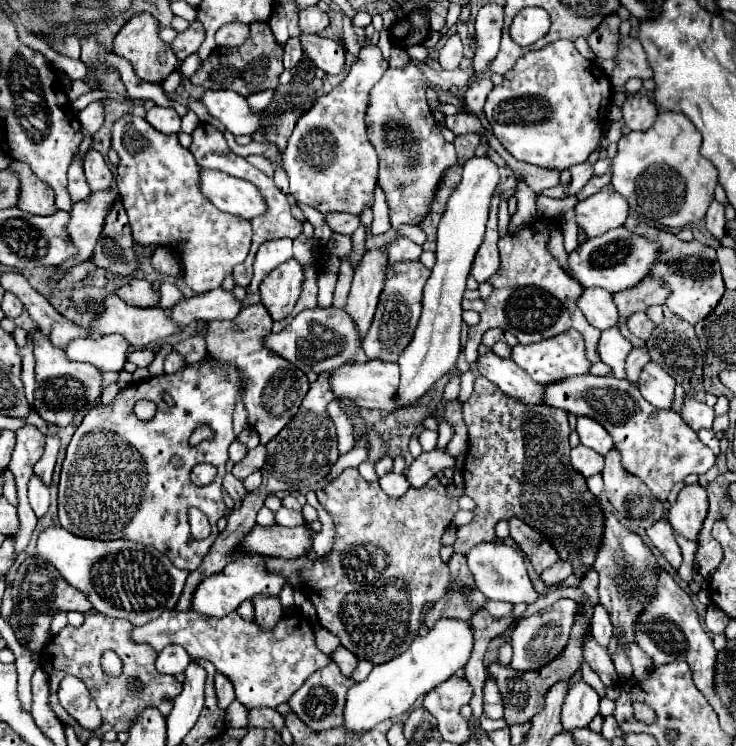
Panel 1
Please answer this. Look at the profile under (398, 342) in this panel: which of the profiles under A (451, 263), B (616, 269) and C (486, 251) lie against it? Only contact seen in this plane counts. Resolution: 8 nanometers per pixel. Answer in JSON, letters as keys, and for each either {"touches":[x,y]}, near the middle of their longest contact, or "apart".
{"A":{"touches":[419,316]},"B":"apart","C":"apart"}

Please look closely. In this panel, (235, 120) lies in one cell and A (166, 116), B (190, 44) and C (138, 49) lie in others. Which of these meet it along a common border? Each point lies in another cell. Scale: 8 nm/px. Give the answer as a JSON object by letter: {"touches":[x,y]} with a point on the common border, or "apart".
{"A":"apart","B":"apart","C":"apart"}

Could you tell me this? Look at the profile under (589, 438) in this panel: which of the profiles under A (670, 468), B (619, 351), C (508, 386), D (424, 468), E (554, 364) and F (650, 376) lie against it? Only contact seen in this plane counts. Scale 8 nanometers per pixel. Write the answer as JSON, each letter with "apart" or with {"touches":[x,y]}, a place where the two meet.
{"A":{"touches":[602,426]},"B":"apart","C":"apart","D":"apart","E":"apart","F":"apart"}

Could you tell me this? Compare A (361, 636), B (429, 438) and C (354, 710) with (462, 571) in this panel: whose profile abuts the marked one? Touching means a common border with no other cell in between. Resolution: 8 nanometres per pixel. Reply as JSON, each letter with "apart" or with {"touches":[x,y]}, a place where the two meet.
{"A":{"touches":[448,585]},"B":"apart","C":{"touches":[450,617]}}

